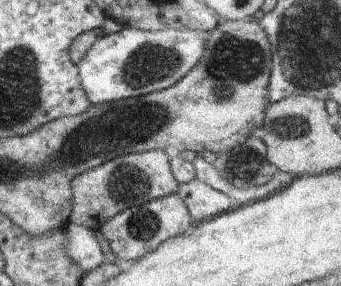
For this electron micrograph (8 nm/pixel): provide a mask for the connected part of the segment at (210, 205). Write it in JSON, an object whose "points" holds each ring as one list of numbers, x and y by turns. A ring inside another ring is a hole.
{"points":[[198,178,185,184,179,184,177,194,182,198,191,218,196,223,226,213,235,206,228,195,212,189]]}

